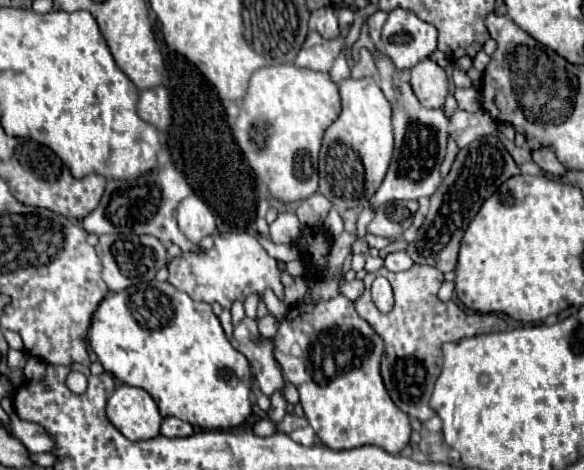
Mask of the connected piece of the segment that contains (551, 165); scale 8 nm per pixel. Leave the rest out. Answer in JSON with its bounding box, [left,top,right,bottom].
[532,147,566,175]

